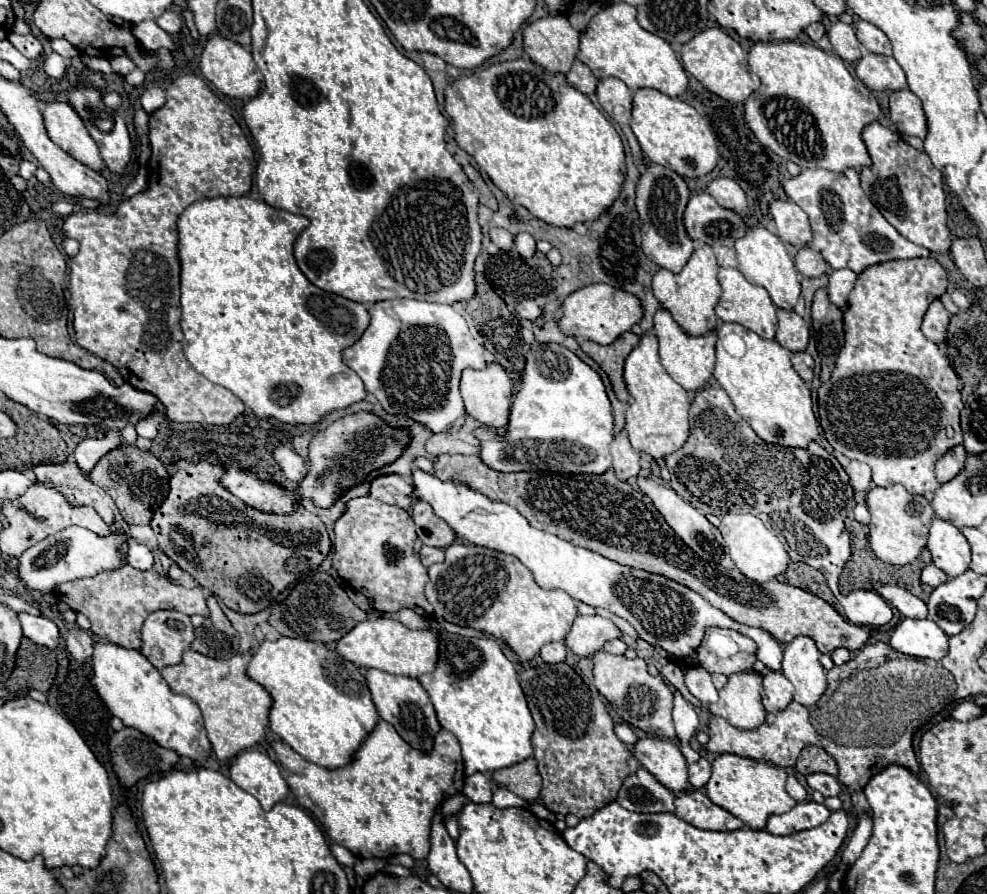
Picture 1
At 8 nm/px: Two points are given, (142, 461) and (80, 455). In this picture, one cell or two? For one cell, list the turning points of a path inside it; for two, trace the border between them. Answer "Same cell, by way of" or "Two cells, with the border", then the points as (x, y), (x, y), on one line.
Two cells, with the border (89, 477), (95, 464), (98, 464), (99, 460), (107, 452), (122, 445)

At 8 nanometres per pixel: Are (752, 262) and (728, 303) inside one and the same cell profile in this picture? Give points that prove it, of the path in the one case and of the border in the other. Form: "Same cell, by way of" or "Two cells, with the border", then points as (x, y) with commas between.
Two cells, with the border (738, 269), (751, 284), (763, 286), (767, 290), (776, 309)

